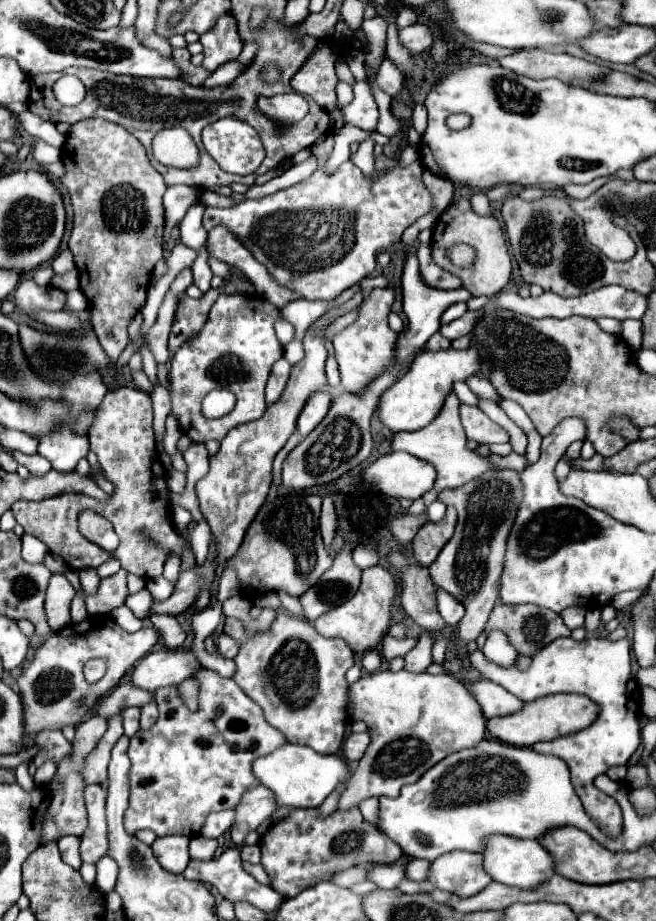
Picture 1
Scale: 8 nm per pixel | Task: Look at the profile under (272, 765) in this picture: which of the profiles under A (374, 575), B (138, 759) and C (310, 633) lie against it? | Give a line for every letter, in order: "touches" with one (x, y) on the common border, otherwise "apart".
A: apart
B: touches (262, 756)
C: touches (312, 748)

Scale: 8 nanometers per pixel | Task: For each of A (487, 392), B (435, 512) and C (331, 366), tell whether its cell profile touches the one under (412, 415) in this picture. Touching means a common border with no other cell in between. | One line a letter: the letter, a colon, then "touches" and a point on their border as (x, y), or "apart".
A: touches (472, 374)
B: apart
C: apart

